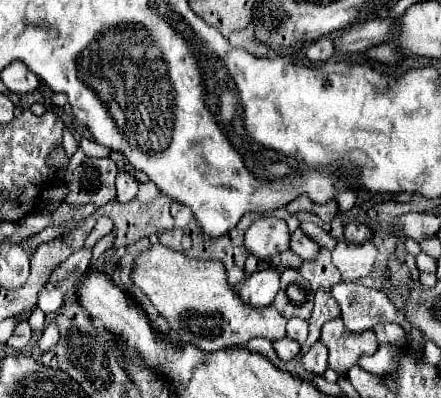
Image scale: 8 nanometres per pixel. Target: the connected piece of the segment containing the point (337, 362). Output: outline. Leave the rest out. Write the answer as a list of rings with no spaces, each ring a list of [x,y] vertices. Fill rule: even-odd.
[[[341,316],[339,320],[329,320],[323,326],[321,342],[327,346],[329,366],[337,374],[347,374],[351,364],[361,356],[371,356],[379,346],[373,328],[367,332],[347,332]]]

